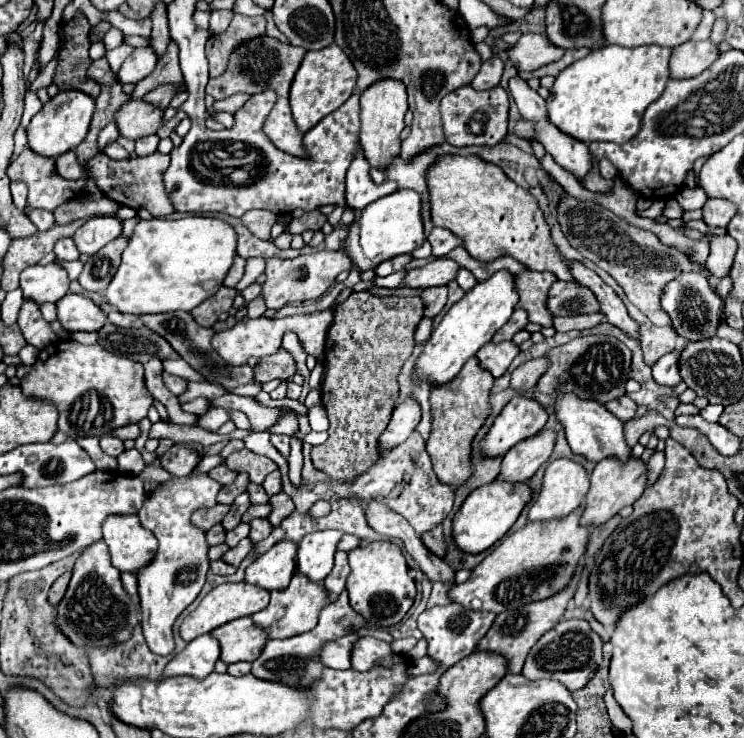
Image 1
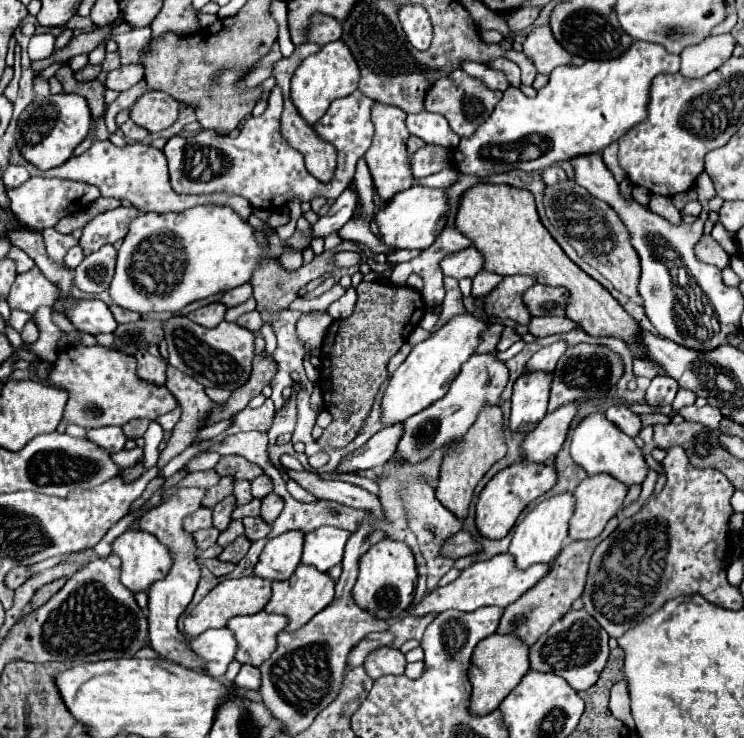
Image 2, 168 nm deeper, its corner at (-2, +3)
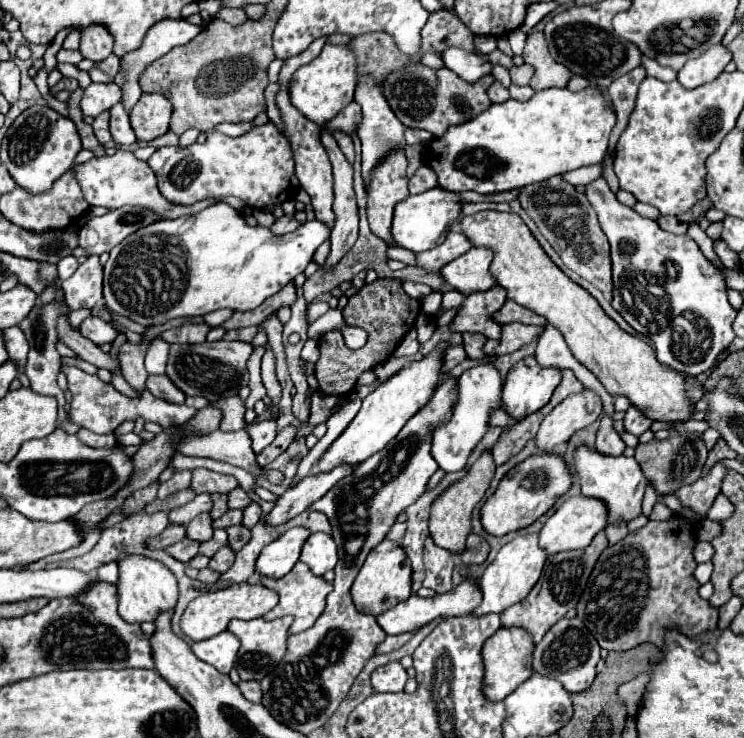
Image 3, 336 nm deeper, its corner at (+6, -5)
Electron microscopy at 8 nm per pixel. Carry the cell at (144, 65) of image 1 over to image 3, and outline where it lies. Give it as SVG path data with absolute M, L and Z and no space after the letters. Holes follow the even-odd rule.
M111 82L111 84L91 84L79 102L79 108L83 116L97 118L101 112L109 110L115 102L121 100L121 88Z

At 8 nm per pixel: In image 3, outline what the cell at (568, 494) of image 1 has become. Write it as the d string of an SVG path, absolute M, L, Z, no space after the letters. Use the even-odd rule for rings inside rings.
M529 534L523 538L515 538L509 544L505 544L499 554L495 556L495 560L485 568L483 576L479 578L479 590L483 594L481 604L473 610L473 616L485 616L485 614L501 614L505 608L521 602L531 588L535 586L535 582L539 580L541 572L543 572L543 564L545 564L545 550L539 548L537 544L537 534Z

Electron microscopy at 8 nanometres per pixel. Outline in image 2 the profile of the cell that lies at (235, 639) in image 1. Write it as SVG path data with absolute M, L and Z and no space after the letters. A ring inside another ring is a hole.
M267 612L251 616L235 616L227 622L227 628L235 634L237 652L235 660L241 664L259 666L275 650L277 634L287 626L287 618Z

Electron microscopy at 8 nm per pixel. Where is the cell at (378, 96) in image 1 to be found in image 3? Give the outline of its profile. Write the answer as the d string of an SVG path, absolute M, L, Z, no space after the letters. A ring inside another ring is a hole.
M397 150L371 172L371 186L367 190L369 228L387 244L395 244L391 236L393 208L409 196L405 170L407 158L403 150Z

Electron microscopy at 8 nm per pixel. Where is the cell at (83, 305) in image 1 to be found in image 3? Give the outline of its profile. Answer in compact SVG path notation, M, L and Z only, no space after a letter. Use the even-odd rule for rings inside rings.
M87 316L83 320L83 324L79 326L79 332L81 336L89 338L93 344L101 346L101 344L111 344L115 338L117 338L117 330L113 328L113 324L97 318L97 316Z

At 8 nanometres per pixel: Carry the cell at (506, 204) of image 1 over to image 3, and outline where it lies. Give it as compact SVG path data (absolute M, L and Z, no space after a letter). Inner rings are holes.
M495 210L477 212L461 220L461 230L473 246L493 250L491 274L499 286L507 290L507 298L545 316L553 326L559 326L573 356L599 378L611 396L629 398L629 402L651 420L681 424L691 418L695 406L687 396L683 374L659 364L649 344L623 332L585 288L575 284L551 262L517 214Z

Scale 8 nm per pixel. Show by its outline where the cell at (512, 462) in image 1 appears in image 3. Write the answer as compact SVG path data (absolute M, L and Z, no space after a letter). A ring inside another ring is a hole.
M581 390L569 394L551 414L545 416L537 432L537 446L545 452L551 452L555 446L565 444L577 430L593 424L603 412L603 404L597 392Z

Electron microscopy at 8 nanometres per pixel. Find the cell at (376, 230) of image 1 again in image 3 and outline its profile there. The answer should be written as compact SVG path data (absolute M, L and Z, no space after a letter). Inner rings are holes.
M433 188L429 192L409 196L407 200L403 200L401 204L395 206L393 238L395 238L397 246L407 248L415 254L437 246L443 240L443 236L447 232L447 226L459 218L461 206L463 206L461 194L459 192L447 192L443 188Z

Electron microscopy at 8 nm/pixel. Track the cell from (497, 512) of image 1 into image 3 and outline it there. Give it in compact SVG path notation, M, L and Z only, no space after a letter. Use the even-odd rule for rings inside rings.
M537 454L529 456L521 464L517 464L509 474L499 482L495 494L485 502L481 510L483 528L491 536L505 536L509 532L531 526L537 518L541 518L559 496L563 496L573 484L573 476L559 454Z

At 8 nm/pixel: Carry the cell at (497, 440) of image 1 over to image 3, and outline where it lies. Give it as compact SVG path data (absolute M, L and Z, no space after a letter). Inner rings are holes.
M535 356L519 360L509 370L503 386L505 410L515 420L521 420L531 412L537 412L541 406L547 404L561 378L561 368L543 368L537 364Z

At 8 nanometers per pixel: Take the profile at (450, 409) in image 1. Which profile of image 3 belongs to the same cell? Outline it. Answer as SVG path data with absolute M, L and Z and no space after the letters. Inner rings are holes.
M485 452L477 462L475 466L467 472L465 480L459 480L455 482L451 488L447 488L433 504L431 508L431 518L429 518L429 532L431 532L431 538L433 542L439 546L439 548L445 548L453 554L459 554L465 550L465 540L471 532L471 514L473 514L473 508L481 502L481 498L485 496L487 488L491 486L491 480L495 476L495 462L493 462L493 456L491 452Z

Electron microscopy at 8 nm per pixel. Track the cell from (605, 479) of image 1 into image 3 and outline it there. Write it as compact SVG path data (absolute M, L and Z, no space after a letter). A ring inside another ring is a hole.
M583 496L567 498L541 528L539 546L547 554L563 550L581 550L595 538L597 532L605 528L605 524L607 524L607 510L603 510L603 502L595 502L595 498L583 498Z

